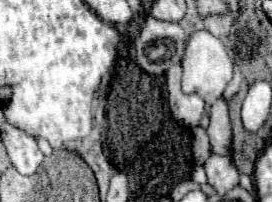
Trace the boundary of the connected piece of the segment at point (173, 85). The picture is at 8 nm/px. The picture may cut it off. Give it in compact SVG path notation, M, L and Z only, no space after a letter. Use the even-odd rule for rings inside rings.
M180 64L170 66L170 70L166 72L170 112L178 124L194 128L200 124L200 118L204 114L204 102L200 102L196 94L184 94L180 90L180 78L182 78L182 66Z

